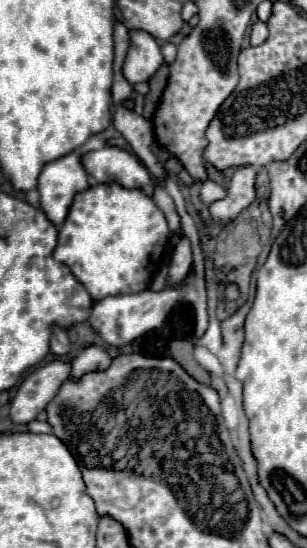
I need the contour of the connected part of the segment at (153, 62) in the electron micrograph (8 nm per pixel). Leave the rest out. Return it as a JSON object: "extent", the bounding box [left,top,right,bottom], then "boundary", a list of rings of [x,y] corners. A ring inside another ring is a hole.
{"extent":[123,31,163,85],"boundary":[[[129,31],[129,37],[131,43],[123,63],[123,75],[131,85],[135,85],[153,77],[153,73],[163,65],[163,55],[153,35],[145,31]]]}

